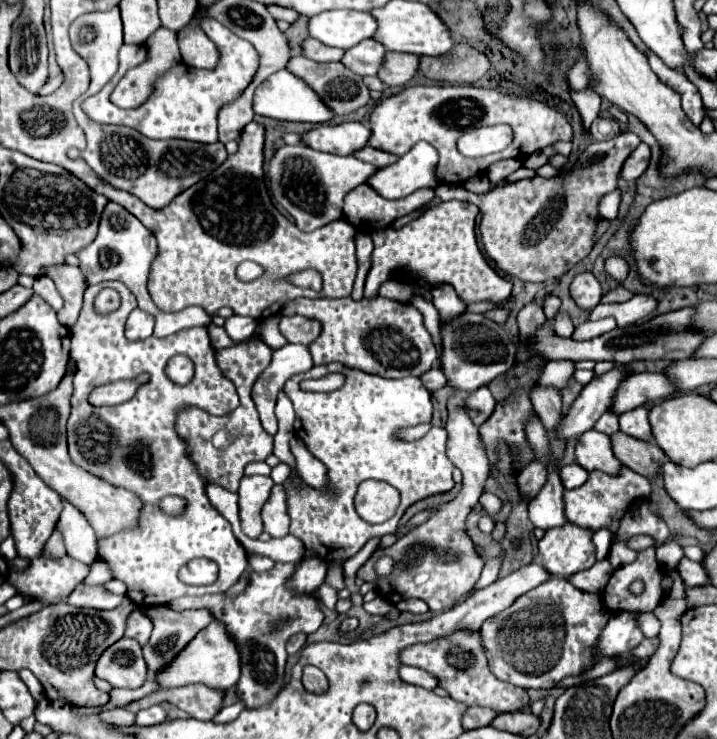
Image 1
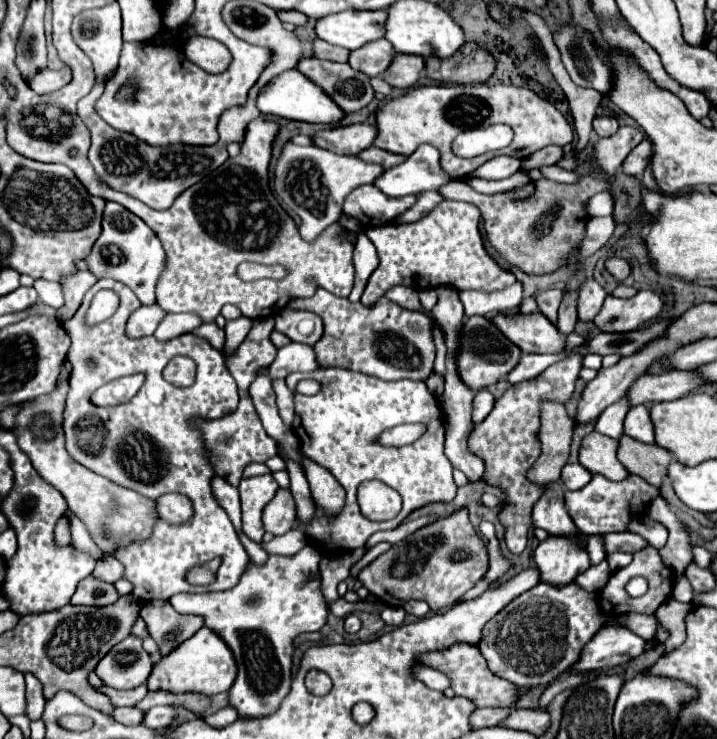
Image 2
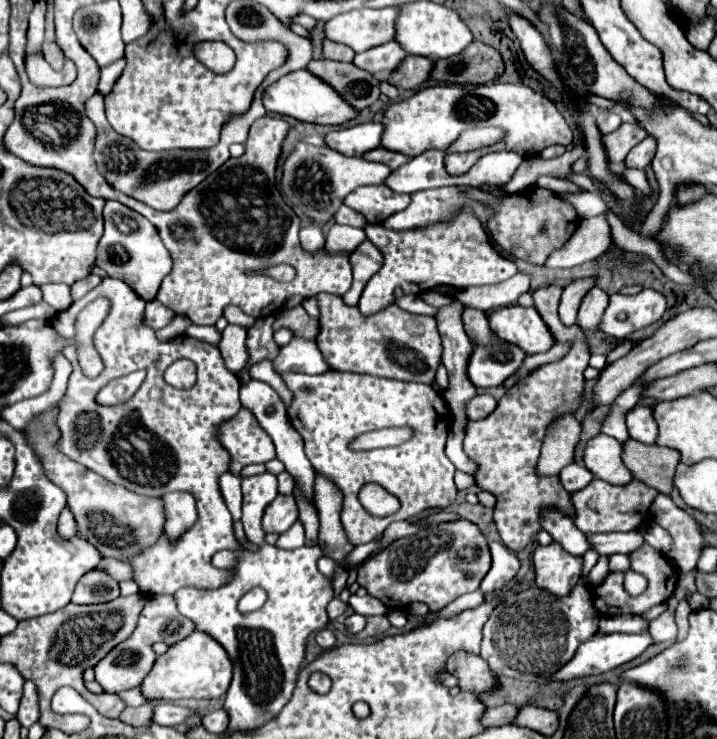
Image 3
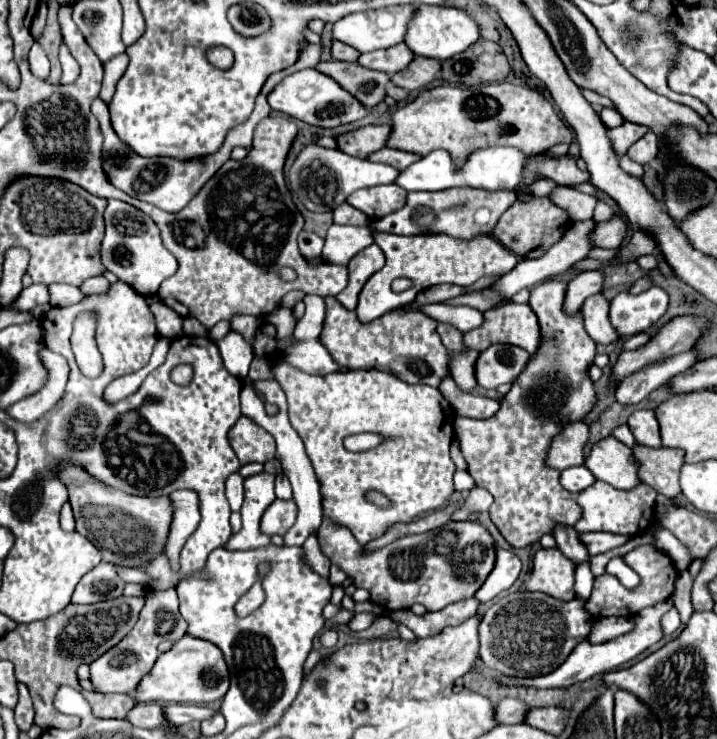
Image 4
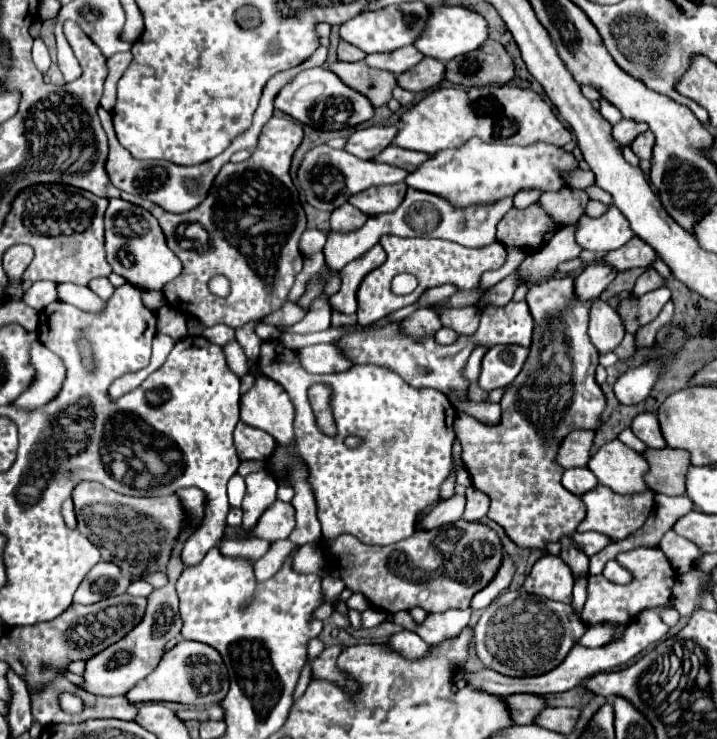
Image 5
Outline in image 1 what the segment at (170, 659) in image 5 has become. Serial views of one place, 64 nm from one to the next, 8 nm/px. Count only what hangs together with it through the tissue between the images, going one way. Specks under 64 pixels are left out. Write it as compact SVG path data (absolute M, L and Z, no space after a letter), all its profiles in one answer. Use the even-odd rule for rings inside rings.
M218 622L208 624L198 636L192 638L192 642L184 648L184 652L180 652L180 656L176 656L176 660L172 660L172 664L168 664L168 668L164 668L164 672L160 672L160 676L154 676L154 680L158 682L160 688L204 684L214 690L228 690L230 686L234 686L238 682L238 678L240 678L238 648L236 648L234 640L230 638L230 634L226 632L224 624L218 624Z

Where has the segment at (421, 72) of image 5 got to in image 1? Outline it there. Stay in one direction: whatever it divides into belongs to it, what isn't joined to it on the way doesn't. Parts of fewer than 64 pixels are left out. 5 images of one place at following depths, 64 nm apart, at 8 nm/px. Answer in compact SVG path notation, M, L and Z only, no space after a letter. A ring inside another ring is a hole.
M388 52L386 62L378 72L378 78L388 86L404 86L418 70L420 58L414 54L402 52Z

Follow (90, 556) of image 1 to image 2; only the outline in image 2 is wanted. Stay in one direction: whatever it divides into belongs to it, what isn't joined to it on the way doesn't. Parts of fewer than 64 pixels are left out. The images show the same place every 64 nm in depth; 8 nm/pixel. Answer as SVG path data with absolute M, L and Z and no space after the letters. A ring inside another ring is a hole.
M66 512L66 514L68 514L68 520L70 520L70 526L72 526L72 544L74 544L76 548L80 548L80 550L96 556L96 560L102 558L102 552L100 552L98 546L92 542L92 538L90 538L88 530L84 528L84 524L82 524L72 512Z

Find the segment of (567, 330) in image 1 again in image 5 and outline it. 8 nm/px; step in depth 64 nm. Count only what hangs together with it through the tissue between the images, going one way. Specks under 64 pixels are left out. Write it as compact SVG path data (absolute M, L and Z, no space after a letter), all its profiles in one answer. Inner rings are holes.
M598 262L584 268L580 276L576 276L576 298L578 300L590 300L592 296L600 296L606 286L616 278L618 270L610 264Z

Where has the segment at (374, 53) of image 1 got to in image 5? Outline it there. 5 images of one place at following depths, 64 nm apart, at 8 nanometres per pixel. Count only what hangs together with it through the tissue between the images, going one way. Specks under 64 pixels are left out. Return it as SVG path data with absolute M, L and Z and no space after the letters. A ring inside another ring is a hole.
M404 46L400 50L388 52L388 54L368 54L364 62L368 66L372 66L372 68L380 68L380 70L390 70L394 74L402 74L402 72L410 70L412 66L416 66L422 58L424 58L424 54L416 46Z

